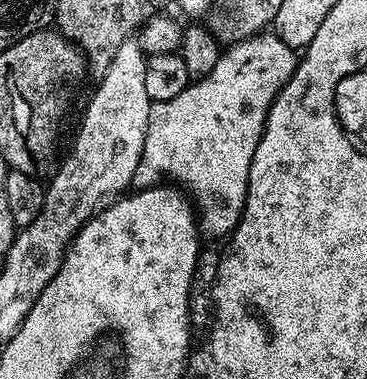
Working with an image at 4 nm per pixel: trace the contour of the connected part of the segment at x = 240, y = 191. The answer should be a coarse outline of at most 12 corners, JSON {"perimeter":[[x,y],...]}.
{"perimeter":[[262,32],[153,102],[135,185],[231,235],[298,62]]}

